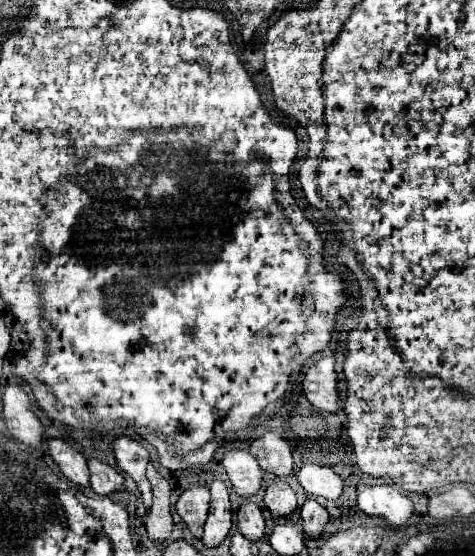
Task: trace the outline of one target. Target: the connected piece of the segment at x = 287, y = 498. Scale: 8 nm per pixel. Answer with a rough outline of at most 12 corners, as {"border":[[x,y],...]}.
{"border":[[282,479],[266,489],[266,509],[274,517],[296,511],[296,495]]}

